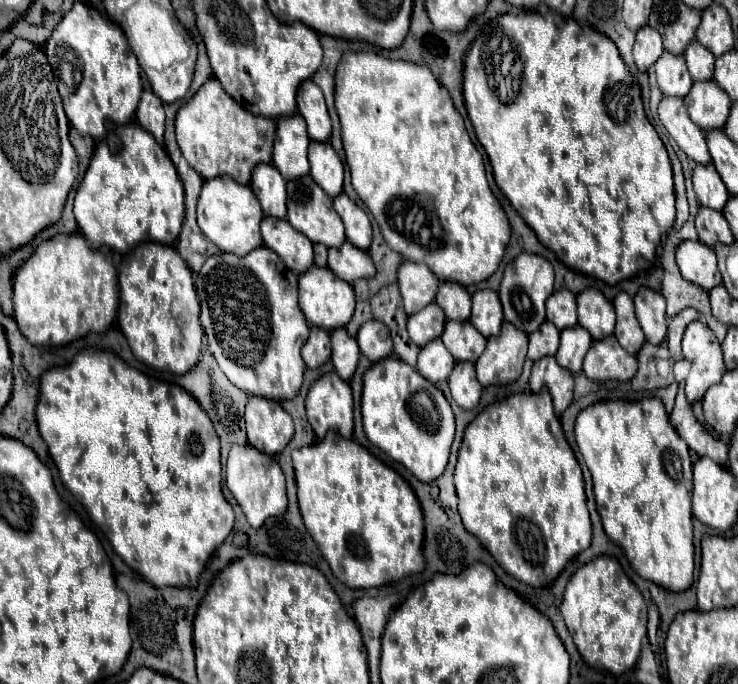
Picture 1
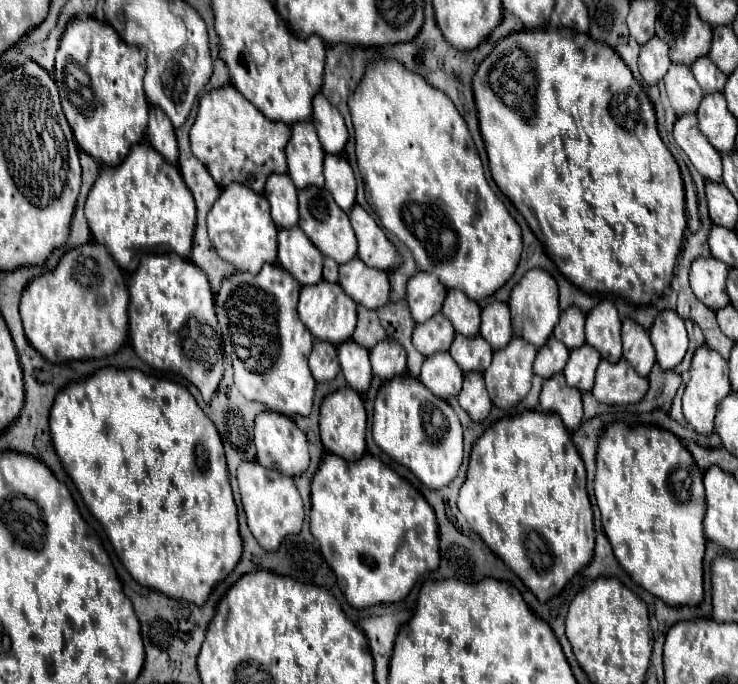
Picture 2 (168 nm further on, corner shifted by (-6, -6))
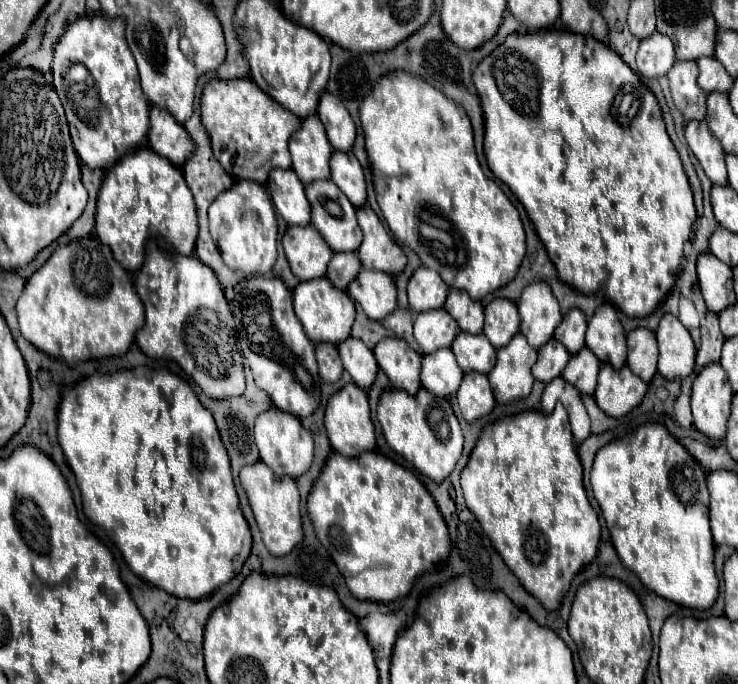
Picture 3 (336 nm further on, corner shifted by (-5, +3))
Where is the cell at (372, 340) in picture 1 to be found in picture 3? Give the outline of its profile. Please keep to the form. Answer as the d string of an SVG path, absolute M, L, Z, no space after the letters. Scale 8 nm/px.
M397 337L383 339L373 353L379 369L389 377L395 389L407 389L407 393L417 393L421 389L421 355L405 341Z

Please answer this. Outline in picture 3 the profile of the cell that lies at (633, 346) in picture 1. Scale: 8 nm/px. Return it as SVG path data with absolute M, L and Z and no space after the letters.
M635 329L627 335L627 347L629 347L627 365L637 377L651 383L651 379L657 373L657 353L659 353L655 333L649 329Z

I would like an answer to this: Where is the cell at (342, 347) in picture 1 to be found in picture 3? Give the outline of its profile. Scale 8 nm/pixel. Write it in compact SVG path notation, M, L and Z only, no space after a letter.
M349 337L343 343L339 343L337 349L345 371L353 377L355 385L359 385L361 389L369 389L377 377L377 363L373 351L361 339L355 337Z

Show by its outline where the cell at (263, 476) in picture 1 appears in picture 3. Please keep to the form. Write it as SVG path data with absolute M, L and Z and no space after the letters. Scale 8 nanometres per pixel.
M257 461L253 465L247 465L241 469L241 483L245 487L245 493L249 497L251 509L255 513L255 521L259 525L261 537L265 547L271 555L283 557L293 551L293 547L303 541L303 521L301 521L301 499L293 477L287 475L275 475L263 461Z

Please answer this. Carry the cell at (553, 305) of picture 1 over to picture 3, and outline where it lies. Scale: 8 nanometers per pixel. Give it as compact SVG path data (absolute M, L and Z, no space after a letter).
M571 309L555 329L555 339L565 345L565 349L575 355L579 349L585 347L585 331L587 331L587 317L579 309Z

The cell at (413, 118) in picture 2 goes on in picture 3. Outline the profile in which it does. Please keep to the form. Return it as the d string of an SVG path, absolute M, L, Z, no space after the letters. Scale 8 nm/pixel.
M395 71L381 77L369 97L363 99L361 123L373 167L377 203L393 235L411 247L425 267L437 271L449 287L467 291L475 301L511 283L525 257L523 223L507 195L495 181L485 177L477 161L471 121L463 113L463 107L455 105L423 79Z

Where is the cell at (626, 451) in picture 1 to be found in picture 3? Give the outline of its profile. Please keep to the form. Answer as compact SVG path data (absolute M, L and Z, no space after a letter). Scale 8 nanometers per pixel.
M659 423L642 425L601 447L591 471L593 493L599 501L605 523L611 529L611 541L623 565L635 571L645 587L663 599L699 611L711 609L719 593L719 581L713 565L715 543L709 529L709 491L705 479L707 473L703 467Z

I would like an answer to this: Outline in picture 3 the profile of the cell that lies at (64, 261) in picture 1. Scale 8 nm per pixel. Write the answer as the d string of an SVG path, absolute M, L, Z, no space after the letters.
M93 235L57 247L45 265L31 275L17 301L19 327L23 337L39 351L51 357L59 357L71 367L75 367L79 361L117 357L127 353L135 339L135 333L139 331L139 325L143 325L143 303L139 301L129 275L125 293L125 273L127 271L113 259L111 249L99 243Z

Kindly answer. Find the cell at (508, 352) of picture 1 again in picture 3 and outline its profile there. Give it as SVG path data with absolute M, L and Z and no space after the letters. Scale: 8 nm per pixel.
M517 333L503 349L497 351L497 363L487 375L497 403L521 401L531 393L535 381L531 367L535 361L537 351L521 333Z

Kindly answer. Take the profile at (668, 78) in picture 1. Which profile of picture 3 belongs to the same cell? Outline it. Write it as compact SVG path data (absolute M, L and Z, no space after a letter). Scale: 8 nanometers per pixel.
M675 61L667 73L675 107L683 113L685 121L701 121L707 115L707 93L697 87L697 63Z

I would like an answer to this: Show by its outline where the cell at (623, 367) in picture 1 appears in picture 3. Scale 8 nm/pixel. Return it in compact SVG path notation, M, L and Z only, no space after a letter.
M605 363L599 371L597 391L593 397L609 417L623 417L643 401L645 393L647 383L633 375L627 365L615 371Z

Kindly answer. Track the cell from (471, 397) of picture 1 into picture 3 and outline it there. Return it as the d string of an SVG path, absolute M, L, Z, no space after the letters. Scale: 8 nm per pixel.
M467 373L457 391L457 401L467 423L475 423L479 417L489 415L495 407L489 381L483 373Z

